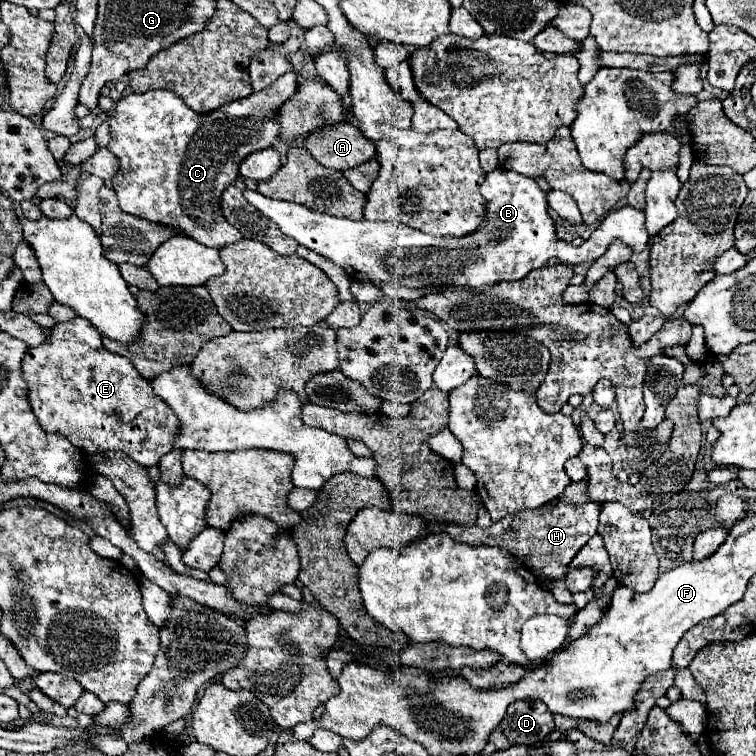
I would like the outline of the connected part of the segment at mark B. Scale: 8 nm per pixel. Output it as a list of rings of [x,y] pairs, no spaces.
[[[496,168],[486,176],[480,188],[488,202],[486,222],[474,234],[464,238],[454,236],[430,236],[416,232],[398,222],[368,222],[348,220],[310,210],[304,204],[280,202],[266,198],[260,192],[244,190],[244,198],[256,206],[262,214],[278,224],[278,228],[294,238],[300,246],[322,254],[336,266],[344,268],[352,280],[362,282],[400,282],[408,288],[482,288],[506,280],[522,280],[534,268],[546,266],[550,258],[558,258],[564,264],[576,266],[588,260],[598,260],[614,240],[622,240],[642,252],[648,244],[648,232],[644,228],[644,212],[630,204],[610,212],[604,222],[594,230],[590,240],[582,246],[572,246],[556,238],[554,222],[548,216],[546,192],[542,192],[534,178],[520,172]]]

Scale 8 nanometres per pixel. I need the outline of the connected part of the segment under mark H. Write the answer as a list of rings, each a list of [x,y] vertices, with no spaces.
[[[572,482],[554,502],[548,502],[536,510],[522,510],[518,516],[508,516],[490,528],[464,528],[462,542],[470,546],[498,546],[514,554],[516,558],[528,558],[528,568],[540,569],[542,576],[564,578],[568,564],[582,550],[582,546],[596,534],[600,506],[588,496],[588,482]]]

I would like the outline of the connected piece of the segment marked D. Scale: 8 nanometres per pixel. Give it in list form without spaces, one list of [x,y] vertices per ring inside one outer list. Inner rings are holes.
[[[516,700],[508,706],[500,726],[512,744],[536,746],[554,730],[554,716],[540,700]]]

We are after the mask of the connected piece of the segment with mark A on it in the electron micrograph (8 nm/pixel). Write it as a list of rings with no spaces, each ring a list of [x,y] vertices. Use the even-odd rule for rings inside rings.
[[[350,122],[312,132],[304,146],[320,164],[334,170],[354,168],[376,156],[374,144]]]

